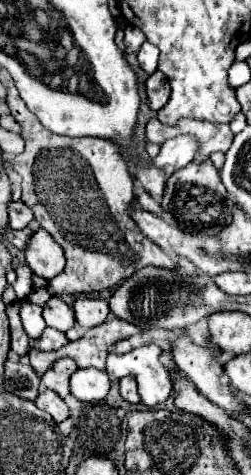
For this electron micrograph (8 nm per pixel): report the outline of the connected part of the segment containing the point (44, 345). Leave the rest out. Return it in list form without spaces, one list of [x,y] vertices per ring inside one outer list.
[[[46,328],[40,338],[30,340],[30,350],[46,352],[46,350],[58,350],[58,348],[62,348],[66,344],[68,344],[68,338],[66,338],[64,332],[58,332],[54,328]]]

